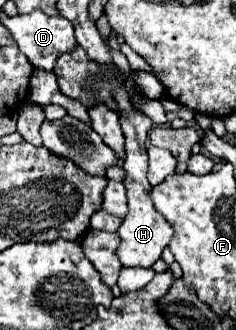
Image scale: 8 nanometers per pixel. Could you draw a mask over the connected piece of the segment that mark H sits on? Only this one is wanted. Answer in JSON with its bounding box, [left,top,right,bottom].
[111,79,173,267]

